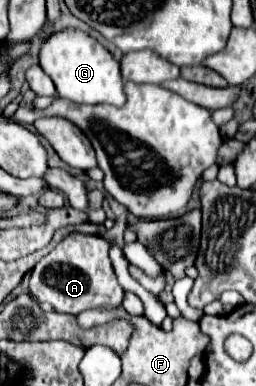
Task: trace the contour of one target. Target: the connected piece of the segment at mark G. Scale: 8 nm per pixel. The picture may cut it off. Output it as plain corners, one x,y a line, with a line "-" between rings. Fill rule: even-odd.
62,29
50,35
42,43
38,57
40,57
40,67
54,81
60,97
76,103
90,103
90,105
98,105
98,103
110,103
116,107
124,105
126,95
122,91
124,81
120,75
118,61
88,33
76,29

